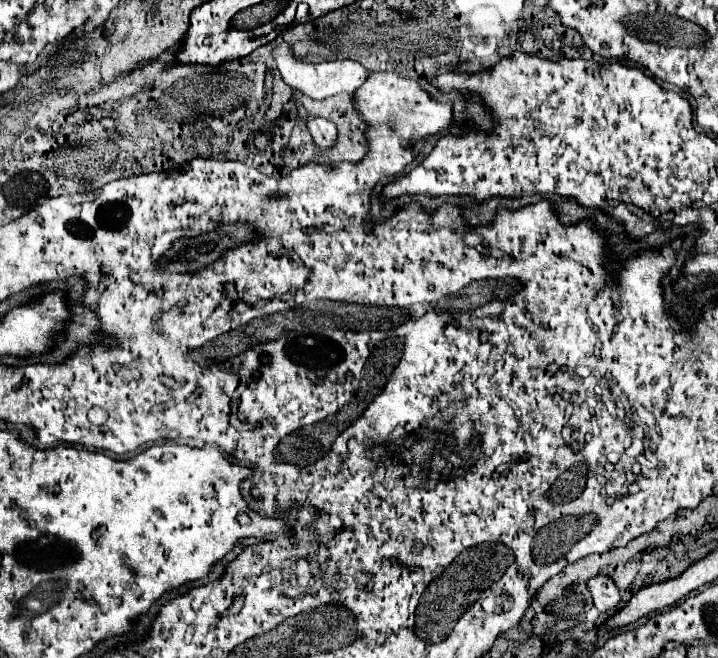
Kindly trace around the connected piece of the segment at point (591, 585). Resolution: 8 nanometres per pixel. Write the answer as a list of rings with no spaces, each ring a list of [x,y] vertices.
[[[598,576],[598,580],[596,580],[596,578],[590,578],[590,580],[588,580],[588,590],[590,590],[590,594],[592,594],[594,606],[596,606],[600,612],[614,610],[614,608],[618,606],[618,602],[621,601],[618,586],[614,584],[612,578],[606,578],[606,576]]]

